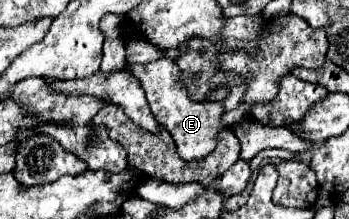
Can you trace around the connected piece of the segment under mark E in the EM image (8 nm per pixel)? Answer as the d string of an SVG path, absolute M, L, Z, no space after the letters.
M159 58L149 64L127 64L125 70L131 72L135 78L139 78L139 82L147 94L151 112L163 124L163 128L167 128L167 132L173 136L173 140L177 144L177 152L183 160L201 160L215 150L219 130L227 128L221 122L225 108L221 102L191 100L187 94L187 88L183 86L183 76L181 76L181 70L175 60Z

